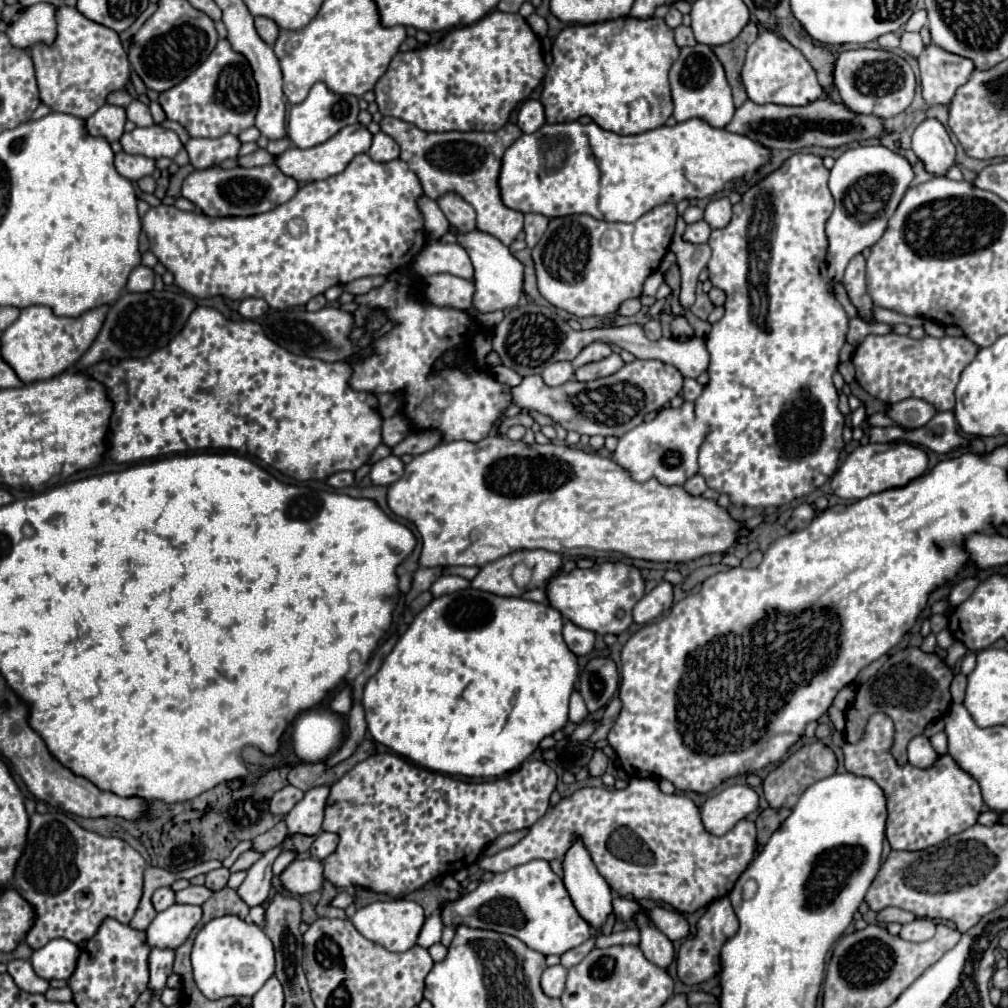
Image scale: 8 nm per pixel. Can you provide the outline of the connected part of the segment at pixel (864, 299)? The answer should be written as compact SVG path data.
M856 255L848 263L848 267L846 267L842 285L848 291L848 297L850 297L852 305L858 309L858 317L870 323L872 321L872 311L874 311L876 305L874 305L872 297L866 291L866 275L864 275L864 269L866 269L864 257L862 255Z

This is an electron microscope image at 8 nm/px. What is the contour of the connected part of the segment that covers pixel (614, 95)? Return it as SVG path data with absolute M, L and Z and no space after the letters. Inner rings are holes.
M620 17L604 23L564 27L560 35L554 39L554 63L548 67L540 97L540 103L546 109L546 123L576 121L582 115L586 115L602 129L618 135L636 135L662 127L674 109L670 97L668 71L672 63L678 59L678 53L680 49L674 43L674 31L660 17Z

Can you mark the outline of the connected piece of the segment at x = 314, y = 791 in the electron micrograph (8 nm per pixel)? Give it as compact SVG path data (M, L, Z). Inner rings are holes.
M328 785L312 787L310 791L306 791L304 799L300 803L296 803L296 807L286 815L288 835L292 835L292 833L302 833L302 835L320 833L328 795L330 795Z

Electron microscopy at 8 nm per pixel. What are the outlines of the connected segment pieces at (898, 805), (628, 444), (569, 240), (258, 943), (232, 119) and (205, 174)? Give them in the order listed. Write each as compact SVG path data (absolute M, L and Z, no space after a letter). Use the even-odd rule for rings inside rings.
M876 713L868 719L864 735L858 743L844 745L844 767L848 773L858 777L874 779L886 795L888 819L886 839L894 851L920 851L942 843L944 839L958 835L972 827L982 811L980 785L968 775L948 753L940 755L932 767L920 769L910 763L900 765L892 757L894 723L884 713Z
M684 401L682 407L666 407L652 421L624 433L614 451L614 459L618 465L628 469L636 481L648 481L656 477L662 485L682 485L686 479L698 473L698 449L704 443L708 431L710 427L696 419L694 403Z
M670 203L654 207L634 223L608 223L590 215L550 219L546 233L532 249L540 295L578 319L616 315L626 299L640 297L644 279L666 255L674 225L676 207Z
M236 915L216 917L206 923L194 939L192 969L198 989L208 999L216 1001L234 995L252 997L274 975L274 947L260 925Z
M220 39L216 49L212 51L212 55L192 75L188 75L176 87L160 93L158 103L162 105L166 119L178 121L188 131L190 137L220 137L226 133L238 135L240 131L254 125L254 117L258 111L258 93L256 93L256 83L252 79L248 61L240 53L236 53L226 39Z
M276 165L264 167L210 167L204 171L190 173L184 183L180 195L192 201L204 215L208 217L230 217L230 215L258 215L274 209L280 203L286 203L298 191L298 183L292 177L286 177L278 171Z

